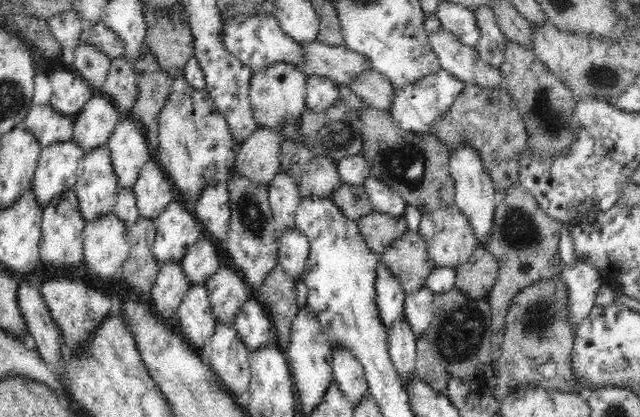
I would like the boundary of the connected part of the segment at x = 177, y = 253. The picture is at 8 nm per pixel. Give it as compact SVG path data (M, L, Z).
M178 200L169 202L153 221L156 236L152 253L158 264L166 261L180 263L188 248L197 242L204 231L200 222Z

